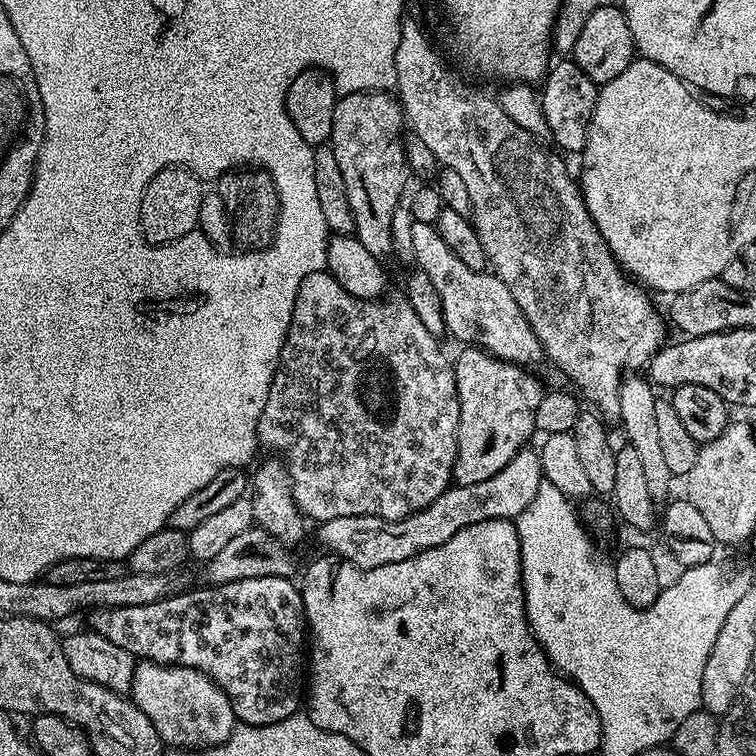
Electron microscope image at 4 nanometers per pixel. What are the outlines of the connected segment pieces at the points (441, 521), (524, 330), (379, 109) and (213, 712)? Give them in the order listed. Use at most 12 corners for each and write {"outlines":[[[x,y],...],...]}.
{"outlines":[[[521,448],[494,478],[449,486],[401,520],[323,521],[329,553],[377,568],[483,520],[515,521],[542,483]],[[412,221],[447,335],[497,360],[545,359],[514,294]],[[345,92],[330,146],[355,235],[391,257],[410,181],[388,92]],[[137,663],[130,699],[169,749],[212,749],[238,727],[193,668]]]}

